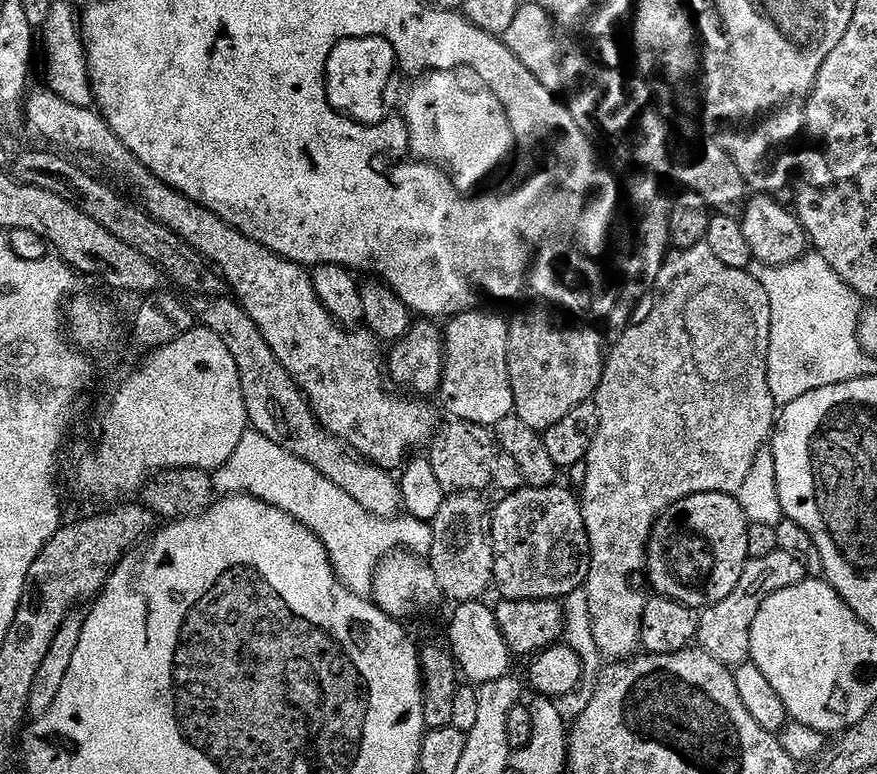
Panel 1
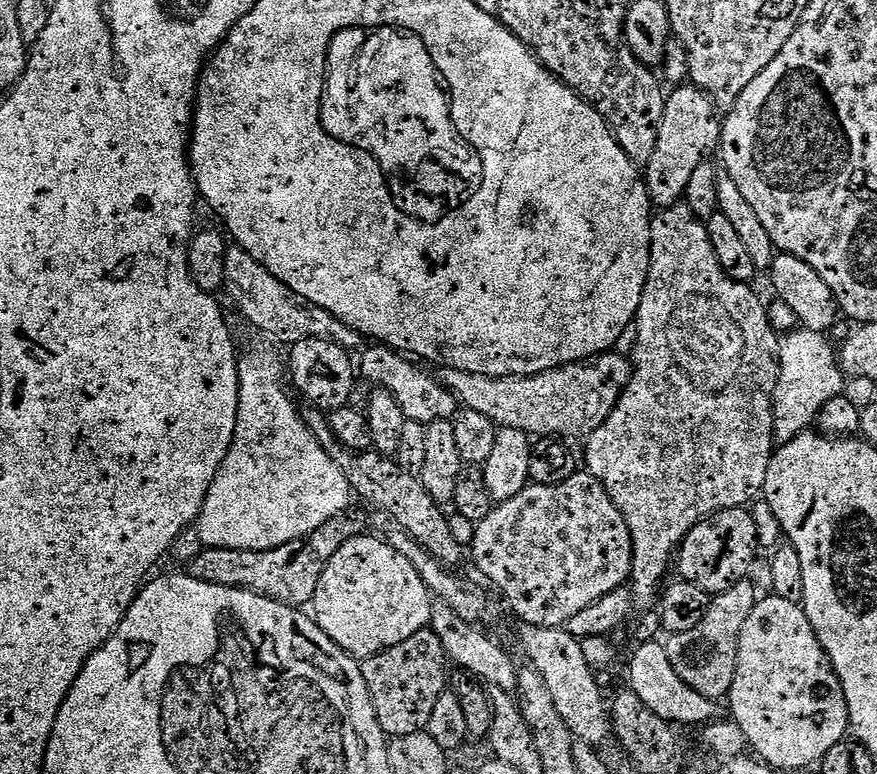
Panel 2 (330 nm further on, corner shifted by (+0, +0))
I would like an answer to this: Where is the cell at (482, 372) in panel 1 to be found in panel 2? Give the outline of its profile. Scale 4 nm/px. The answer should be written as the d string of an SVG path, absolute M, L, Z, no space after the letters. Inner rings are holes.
M376 344L365 347L360 358L361 360L358 360L359 375L363 379L365 376L372 383L370 385L392 394L406 420L431 426L437 421L451 421L456 415L458 401L452 391L446 386L442 386L433 373L431 376L430 373L423 372L420 369L423 367L419 363L413 362L407 355L397 352L387 344Z

